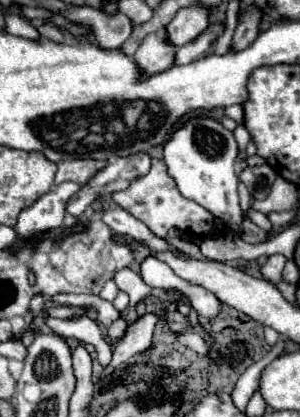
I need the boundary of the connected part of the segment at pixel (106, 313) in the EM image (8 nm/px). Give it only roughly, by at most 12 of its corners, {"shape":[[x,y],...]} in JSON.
{"shape":[[57,295],[59,305],[91,305],[101,325],[119,319],[113,303],[99,295]]}

